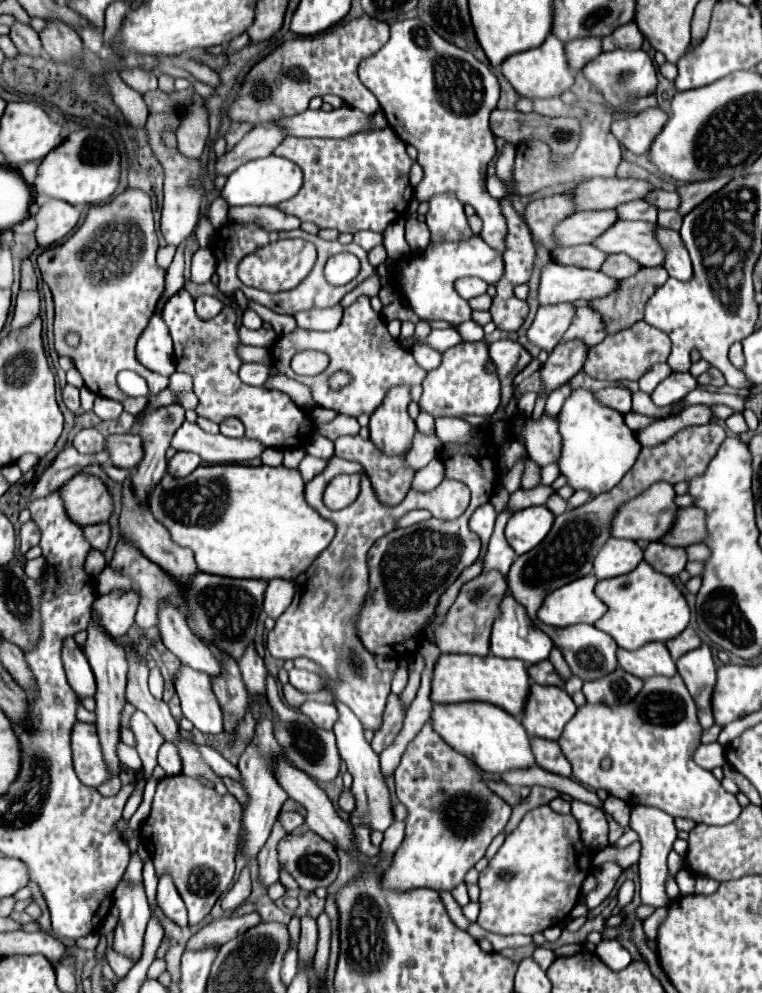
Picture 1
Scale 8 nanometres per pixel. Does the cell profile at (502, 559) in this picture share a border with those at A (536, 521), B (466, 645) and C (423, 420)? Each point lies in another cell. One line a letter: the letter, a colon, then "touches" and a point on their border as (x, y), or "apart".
A: touches (505, 536)
B: touches (496, 572)
C: apart

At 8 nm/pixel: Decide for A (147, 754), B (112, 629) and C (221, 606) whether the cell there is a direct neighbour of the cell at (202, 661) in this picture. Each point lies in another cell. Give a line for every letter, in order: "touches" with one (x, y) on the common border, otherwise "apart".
A: apart
B: apart
C: touches (186, 625)

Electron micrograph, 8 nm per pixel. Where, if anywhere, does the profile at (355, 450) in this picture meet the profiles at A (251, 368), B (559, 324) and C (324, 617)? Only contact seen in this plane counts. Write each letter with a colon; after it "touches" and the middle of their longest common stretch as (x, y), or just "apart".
A: apart
B: apart
C: touches (371, 482)

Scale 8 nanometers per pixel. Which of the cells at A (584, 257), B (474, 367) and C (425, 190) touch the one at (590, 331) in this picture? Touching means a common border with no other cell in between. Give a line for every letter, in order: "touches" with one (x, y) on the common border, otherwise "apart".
A: apart
B: apart
C: apart

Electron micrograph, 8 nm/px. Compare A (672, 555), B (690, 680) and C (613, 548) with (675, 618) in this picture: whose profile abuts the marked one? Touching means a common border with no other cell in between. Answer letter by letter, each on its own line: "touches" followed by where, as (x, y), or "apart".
A: touches (656, 569)
B: apart
C: touches (623, 574)

